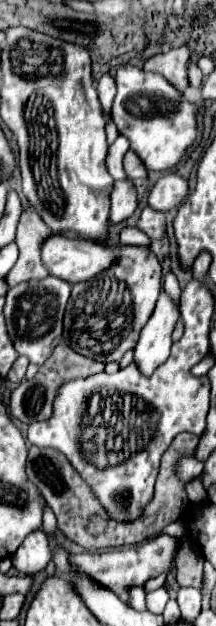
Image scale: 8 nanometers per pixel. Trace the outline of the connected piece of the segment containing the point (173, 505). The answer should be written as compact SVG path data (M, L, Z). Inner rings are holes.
M181 432L171 442L171 446L167 448L167 452L161 458L159 482L157 482L157 488L155 488L155 496L143 508L141 516L137 520L131 520L131 522L117 522L117 520L113 520L105 512L105 508L101 508L101 502L97 500L93 490L85 484L85 480L77 474L77 470L69 464L69 460L61 452L53 450L53 448L37 448L37 446L29 448L27 476L29 476L29 480L33 484L37 484L37 488L43 494L43 498L47 500L49 508L55 512L59 530L69 540L73 540L75 544L79 544L79 546L83 546L87 550L125 546L125 544L139 544L139 542L147 540L149 536L155 538L167 524L171 524L177 518L181 518L181 514L185 510L187 494L185 494L185 482L179 480L179 476L175 472L175 466L177 466L177 462L181 458L193 456L197 444L199 444L199 436L195 436L191 432Z

